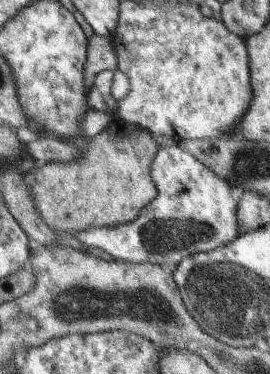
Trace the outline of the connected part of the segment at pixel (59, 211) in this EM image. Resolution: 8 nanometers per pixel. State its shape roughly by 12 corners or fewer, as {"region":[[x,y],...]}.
{"region":[[112,121],[76,162],[38,165],[50,229],[134,221],[157,197],[159,145]]}

